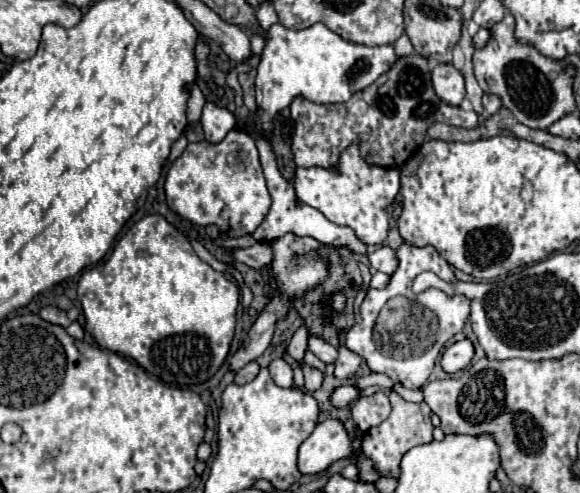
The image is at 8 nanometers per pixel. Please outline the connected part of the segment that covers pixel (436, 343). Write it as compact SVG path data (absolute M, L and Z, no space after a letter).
M402 244L396 250L396 258L398 268L392 274L388 286L384 290L368 290L360 308L362 322L348 332L346 346L366 358L368 368L372 372L386 374L394 382L416 390L426 384L444 344L464 328L470 316L470 302L464 296L450 298L448 294L436 288L430 288L420 294L412 292L412 280L416 278L416 262L420 270L452 274L448 262L432 246L416 248L410 244Z

